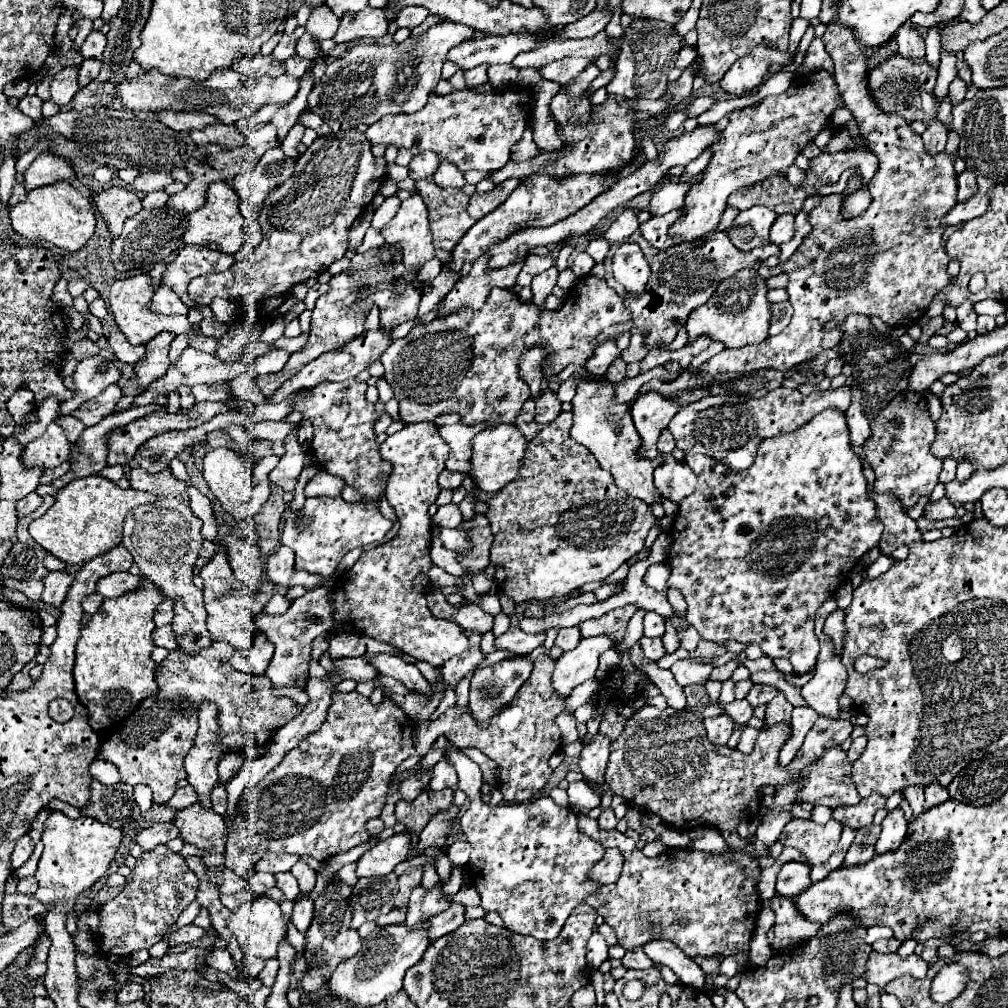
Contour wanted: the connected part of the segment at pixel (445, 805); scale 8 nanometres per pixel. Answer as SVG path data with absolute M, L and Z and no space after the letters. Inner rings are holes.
M453 789L443 791L423 791L411 803L397 803L395 817L407 827L411 835L419 835L423 827L441 811L447 811L453 805Z

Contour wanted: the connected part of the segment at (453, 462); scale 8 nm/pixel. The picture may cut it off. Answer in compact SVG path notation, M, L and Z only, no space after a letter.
M475 423L475 425L441 425L439 435L441 439L451 447L447 457L447 469L449 471L461 471L469 473L469 459L471 459L471 441L477 433L481 433L487 427L487 423Z

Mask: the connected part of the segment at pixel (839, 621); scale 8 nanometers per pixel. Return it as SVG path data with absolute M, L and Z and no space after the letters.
M837 609L825 619L825 633L833 639L837 653L841 653L841 649L843 649L843 617L845 617L845 613L841 609Z

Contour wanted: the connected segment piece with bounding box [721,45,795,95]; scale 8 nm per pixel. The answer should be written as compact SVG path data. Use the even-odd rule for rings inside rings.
M759 45L749 55L745 55L743 59L739 59L731 65L727 75L721 79L721 87L723 87L723 91L727 91L731 95L749 93L757 85L761 85L761 81L767 75L769 65L779 63L779 65L787 67L787 65L793 65L793 61L795 61L795 53Z

